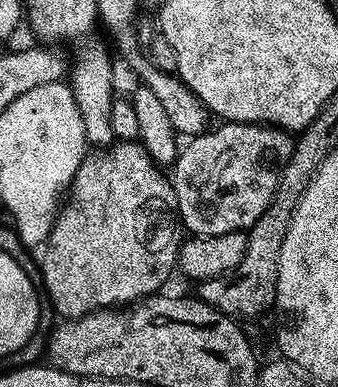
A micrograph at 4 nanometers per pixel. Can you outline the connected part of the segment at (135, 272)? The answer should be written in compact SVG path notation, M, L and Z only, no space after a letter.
M118 141L109 151L110 155L103 159L86 157L83 160L72 180L74 200L63 215L61 212L57 216L45 248L46 260L43 258L40 263L40 283L42 279L45 298L48 303L50 298L55 313L66 321L118 309L121 303L134 305L161 292L180 263L180 216L171 182L158 172L159 166L150 160L141 142Z

